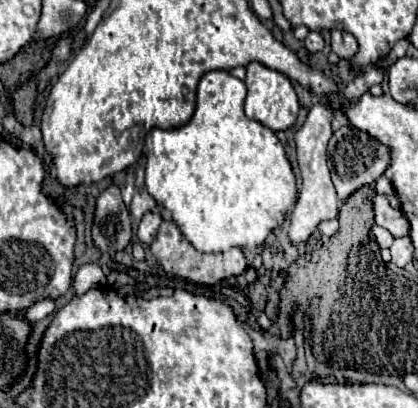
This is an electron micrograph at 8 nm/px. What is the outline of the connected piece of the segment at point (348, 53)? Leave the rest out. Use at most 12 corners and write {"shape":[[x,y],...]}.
{"shape":[[343,30],[331,32],[331,48],[353,60],[357,40]]}

